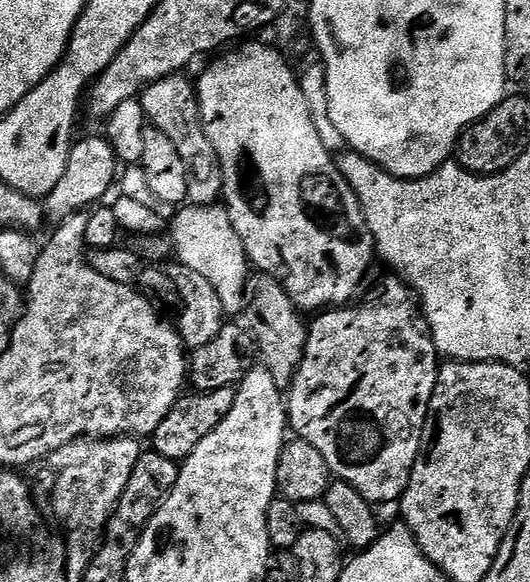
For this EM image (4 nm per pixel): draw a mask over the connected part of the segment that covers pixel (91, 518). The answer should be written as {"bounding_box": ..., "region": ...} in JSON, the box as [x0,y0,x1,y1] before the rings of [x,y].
{"bounding_box":[54,437,144,543],"region":[[[134,437],[77,439],[62,447],[60,455],[66,458],[66,464],[54,479],[54,515],[76,542],[82,543],[93,531],[105,528],[142,456],[144,447],[138,443]]]}

